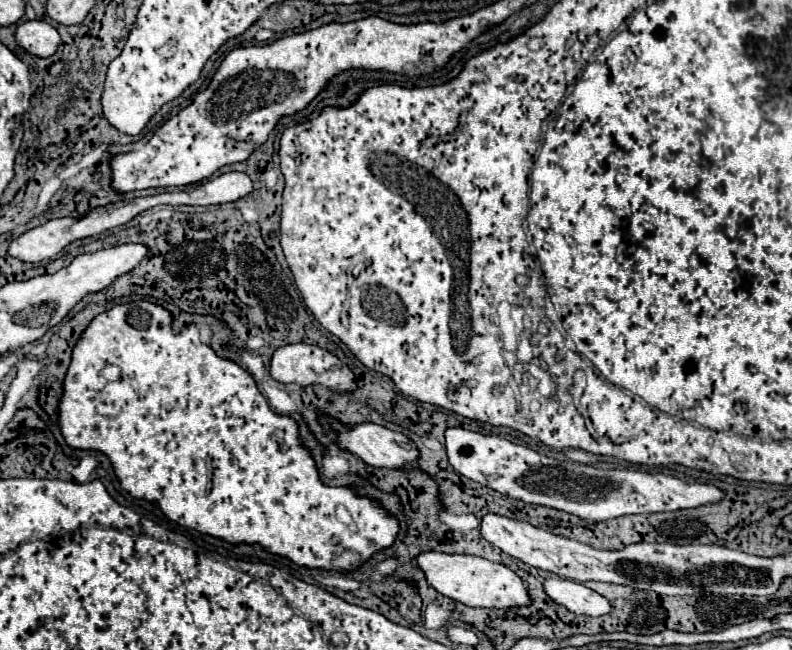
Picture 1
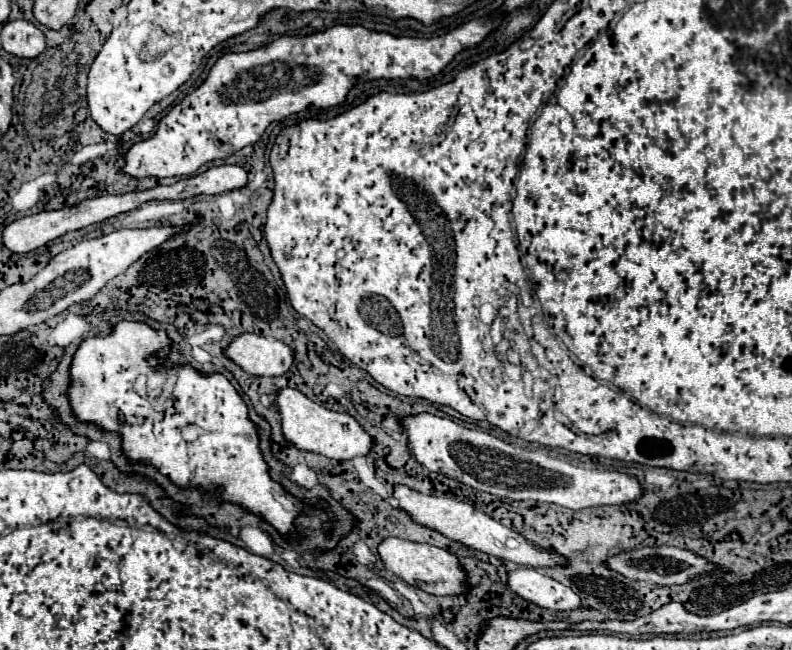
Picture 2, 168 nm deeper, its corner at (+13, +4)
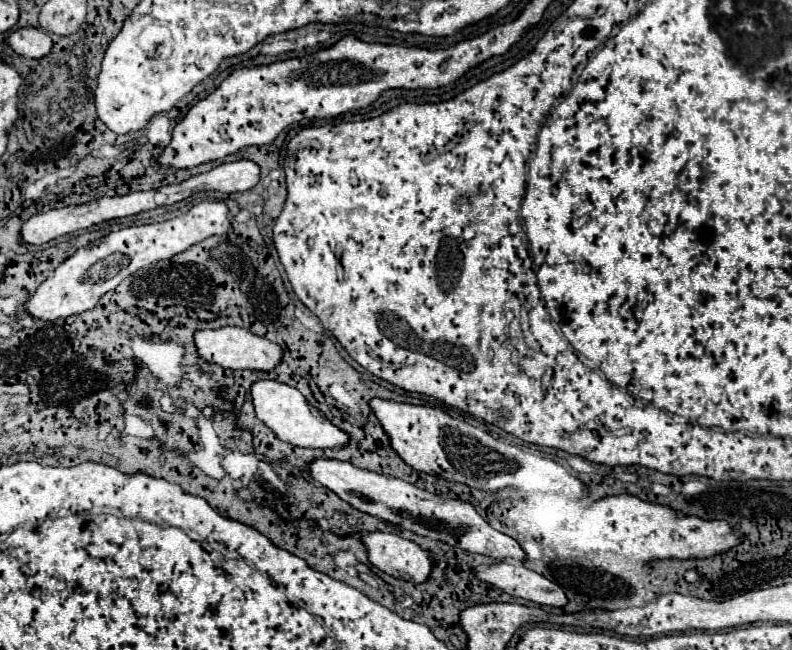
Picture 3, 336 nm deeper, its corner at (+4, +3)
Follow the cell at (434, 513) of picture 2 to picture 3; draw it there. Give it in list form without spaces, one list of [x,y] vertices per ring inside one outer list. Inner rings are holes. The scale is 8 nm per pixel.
[[[315,459],[311,463],[311,475],[313,481],[335,491],[343,501],[347,501],[349,505],[353,505],[355,509],[375,515],[379,519],[385,519],[393,525],[399,525],[403,529],[409,529],[417,535],[425,535],[431,539],[439,539],[447,545],[471,551],[471,553],[481,553],[481,555],[489,555],[493,559],[517,559],[517,561],[525,561],[525,551],[521,549],[521,545],[493,529],[477,511],[473,505],[465,503],[465,501],[457,501],[457,499],[449,499],[445,495],[433,495],[427,493],[403,479],[395,479],[395,477],[387,477],[387,475],[379,475],[373,471],[365,471],[359,469],[347,461],[329,461],[329,459]]]

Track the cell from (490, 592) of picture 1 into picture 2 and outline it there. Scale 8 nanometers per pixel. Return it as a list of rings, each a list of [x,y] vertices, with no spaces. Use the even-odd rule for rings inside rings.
[[[384,538],[378,544],[378,554],[380,554],[380,560],[384,562],[386,570],[394,572],[404,582],[408,582],[428,594],[450,596],[450,594],[462,594],[468,588],[466,574],[460,568],[458,558],[444,548],[436,548],[430,544],[418,544],[418,542],[410,542],[410,540],[402,540],[402,538]]]

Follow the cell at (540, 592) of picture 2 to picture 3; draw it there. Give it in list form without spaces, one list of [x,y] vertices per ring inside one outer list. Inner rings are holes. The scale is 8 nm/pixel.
[[[501,561],[497,565],[477,567],[475,575],[477,579],[499,587],[513,597],[521,597],[537,605],[565,607],[569,601],[561,585],[549,581],[547,577],[527,569],[523,563],[517,561]]]

